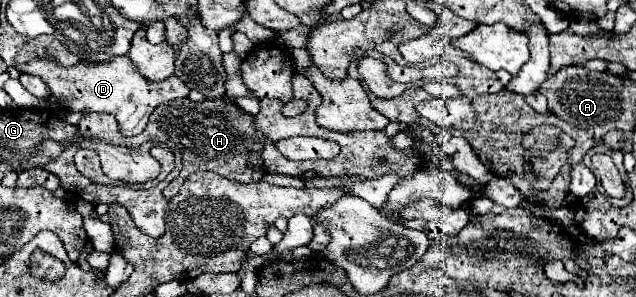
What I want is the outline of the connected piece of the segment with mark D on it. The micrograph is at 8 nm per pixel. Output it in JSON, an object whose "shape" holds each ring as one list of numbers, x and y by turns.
{"shape":[[44,58,44,60,32,60,28,64,20,64,16,68,20,72,30,72,30,74,42,76,46,80,46,84,50,86,52,96,64,100,64,106,70,112,82,110,82,112,114,114,118,118,120,132,124,136,140,134,144,130,144,124,148,122,148,116,154,112,156,106,176,100,176,98,186,98,190,94,186,84,176,76,170,76,160,82,146,80,130,58,114,58,108,64,82,64,80,62,70,68,60,66,52,58]]}

